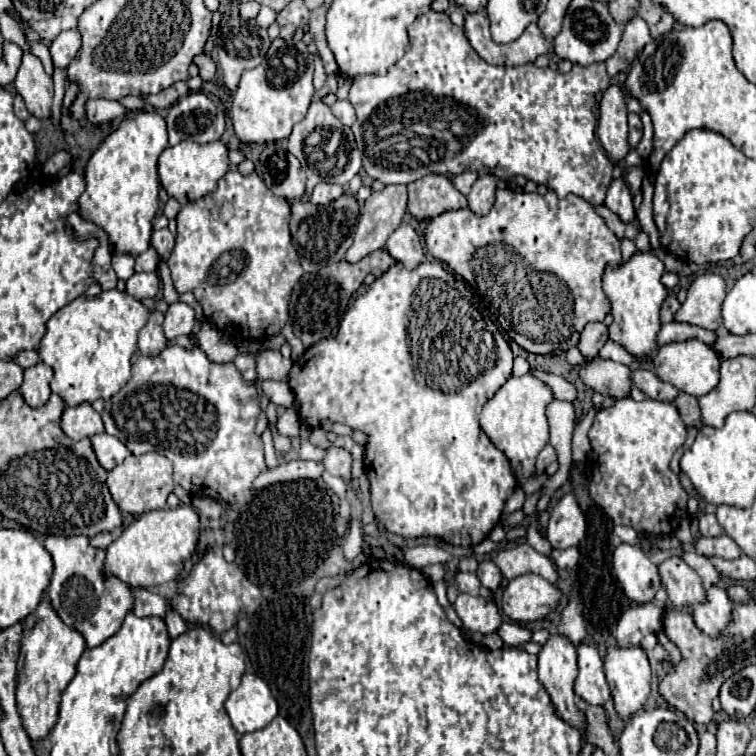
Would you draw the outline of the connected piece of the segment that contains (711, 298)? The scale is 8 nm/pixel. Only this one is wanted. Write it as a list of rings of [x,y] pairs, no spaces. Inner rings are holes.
[[[701,274],[687,290],[687,300],[675,314],[675,322],[717,330],[721,320],[721,302],[727,294],[727,284],[717,274]]]

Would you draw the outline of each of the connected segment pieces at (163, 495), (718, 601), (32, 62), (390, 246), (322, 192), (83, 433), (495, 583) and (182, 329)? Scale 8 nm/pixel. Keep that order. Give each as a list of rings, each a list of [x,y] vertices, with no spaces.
[[[147,452],[143,456],[127,456],[123,464],[113,468],[107,478],[113,500],[119,504],[123,514],[139,516],[149,510],[161,510],[167,504],[167,496],[173,492],[173,464],[157,452]]]
[[[711,586],[707,590],[707,602],[693,606],[691,616],[701,632],[711,638],[719,638],[725,634],[733,618],[733,606],[733,600],[721,586]]]
[[[27,52],[23,54],[23,62],[15,78],[15,88],[23,96],[31,116],[39,120],[51,118],[53,80],[49,74],[45,74],[37,56],[27,54]]]
[[[401,224],[389,236],[385,248],[397,262],[403,262],[407,268],[415,268],[423,260],[421,238],[409,224]]]
[[[321,182],[321,184],[315,186],[315,190],[313,190],[313,194],[311,194],[311,202],[313,202],[313,204],[327,206],[327,204],[331,204],[333,200],[337,200],[337,198],[341,198],[341,196],[343,196],[343,186]]]
[[[83,402],[79,406],[67,406],[63,410],[61,430],[73,440],[81,440],[103,432],[103,422],[101,416],[93,410],[93,406],[89,402]]]
[[[483,560],[483,562],[479,564],[477,576],[479,576],[481,584],[483,584],[485,588],[489,588],[491,592],[495,592],[495,590],[501,586],[501,580],[503,580],[499,568],[497,568],[491,560]]]
[[[175,302],[169,306],[163,322],[163,330],[167,340],[177,338],[181,334],[191,334],[195,326],[195,308],[183,302]]]

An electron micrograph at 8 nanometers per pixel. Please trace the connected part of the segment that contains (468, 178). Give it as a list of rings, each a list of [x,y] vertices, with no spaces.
[[[463,172],[463,174],[459,174],[459,176],[453,178],[453,184],[455,184],[455,188],[457,188],[461,194],[467,196],[477,178],[479,178],[479,176],[477,176],[475,172]]]

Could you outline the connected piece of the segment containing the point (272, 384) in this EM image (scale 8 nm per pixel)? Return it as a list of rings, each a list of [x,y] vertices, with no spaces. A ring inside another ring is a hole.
[[[265,380],[265,382],[261,384],[261,390],[263,390],[263,394],[265,394],[275,406],[285,406],[285,408],[289,408],[289,406],[293,404],[293,400],[295,400],[295,394],[293,394],[293,390],[289,388],[287,382]]]

